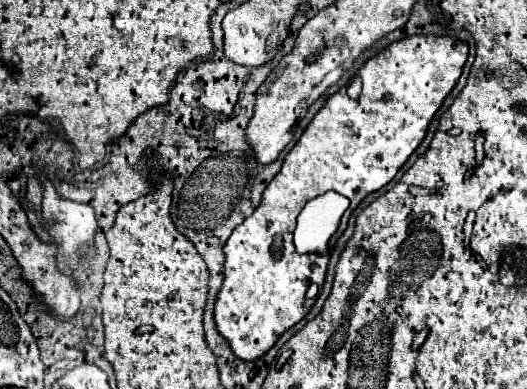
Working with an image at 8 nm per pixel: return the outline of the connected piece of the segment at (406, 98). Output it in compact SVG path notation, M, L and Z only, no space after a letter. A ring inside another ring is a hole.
M407 36L383 48L359 68L363 90L357 100L351 100L345 88L327 98L325 106L315 114L315 118L309 122L293 150L287 154L277 176L265 188L261 204L231 234L229 242L235 244L223 246L223 284L215 300L215 326L237 358L253 362L261 358L267 350L271 350L271 346L279 340L279 336L285 330L289 330L305 318L307 288L311 284L323 284L325 280L325 272L309 272L309 254L297 254L293 246L295 220L303 210L305 202L333 190L337 194L347 196L351 200L351 206L359 206L359 202L367 194L391 182L399 168L413 154L413 150L421 144L433 114L441 108L445 96L457 84L463 64L467 62L467 52L469 46L455 36ZM277 234L281 236L281 246L275 246Z

